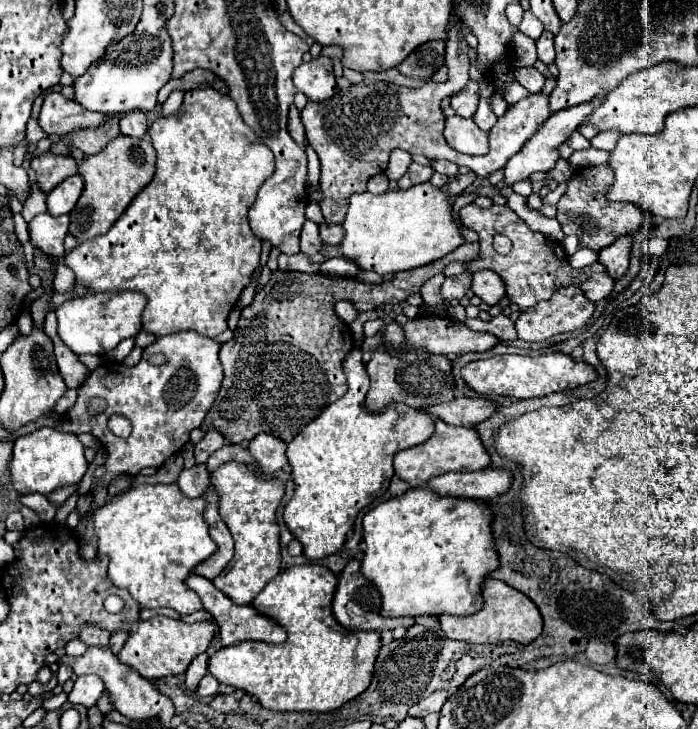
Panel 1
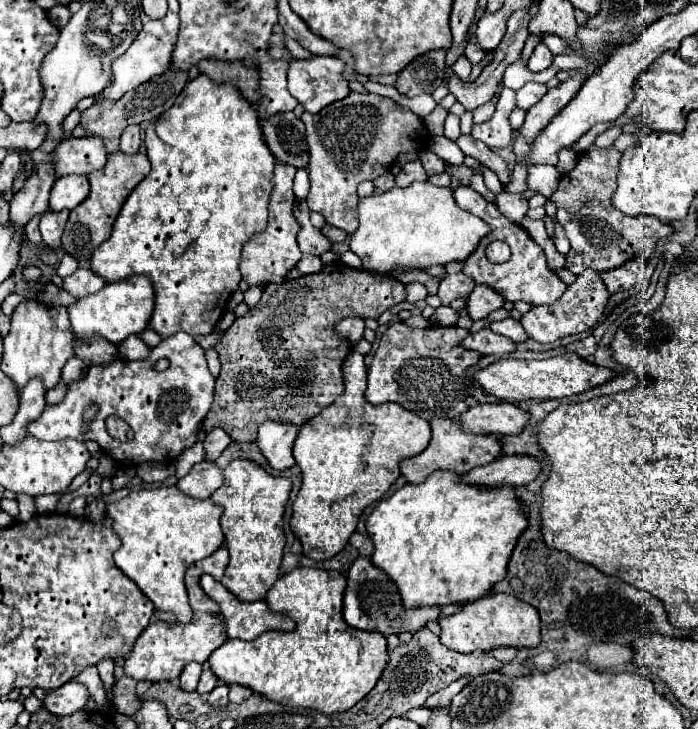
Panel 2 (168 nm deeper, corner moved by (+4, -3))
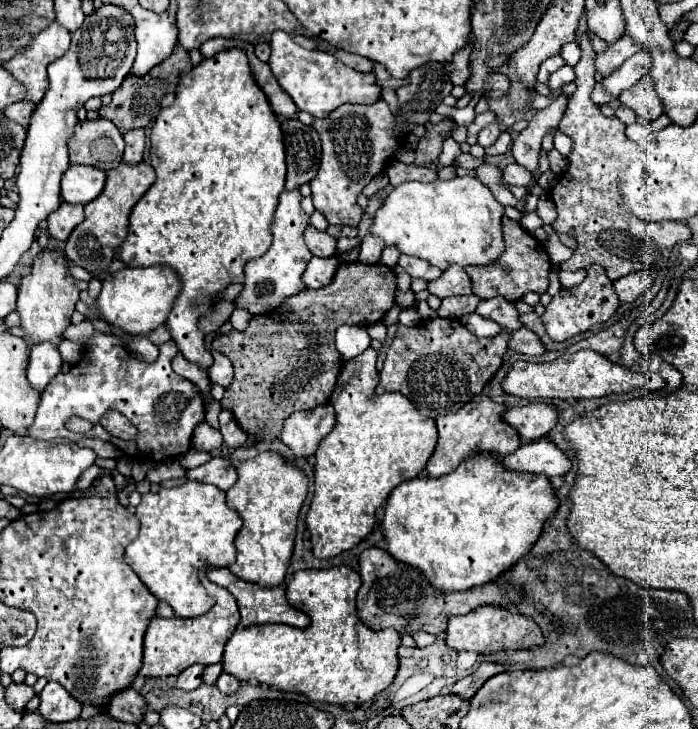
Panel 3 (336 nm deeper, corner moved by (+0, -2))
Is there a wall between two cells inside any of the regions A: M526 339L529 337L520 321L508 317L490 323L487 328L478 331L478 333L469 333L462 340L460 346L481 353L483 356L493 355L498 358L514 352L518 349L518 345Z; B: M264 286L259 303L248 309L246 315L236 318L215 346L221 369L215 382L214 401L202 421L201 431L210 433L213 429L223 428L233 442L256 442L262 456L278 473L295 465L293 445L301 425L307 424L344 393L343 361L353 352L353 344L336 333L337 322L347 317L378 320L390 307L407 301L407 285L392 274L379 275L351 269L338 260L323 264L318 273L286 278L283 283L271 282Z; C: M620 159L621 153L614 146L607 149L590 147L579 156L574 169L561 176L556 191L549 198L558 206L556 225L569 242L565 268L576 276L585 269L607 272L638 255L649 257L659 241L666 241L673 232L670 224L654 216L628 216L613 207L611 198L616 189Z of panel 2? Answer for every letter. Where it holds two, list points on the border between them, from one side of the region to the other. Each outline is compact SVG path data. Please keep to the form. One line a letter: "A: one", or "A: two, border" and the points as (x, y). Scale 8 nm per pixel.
A: two, border (487, 328), (507, 336), (517, 345)
B: two, border (299, 427), (291, 423), (266, 419), (257, 428), (256, 441)
C: one

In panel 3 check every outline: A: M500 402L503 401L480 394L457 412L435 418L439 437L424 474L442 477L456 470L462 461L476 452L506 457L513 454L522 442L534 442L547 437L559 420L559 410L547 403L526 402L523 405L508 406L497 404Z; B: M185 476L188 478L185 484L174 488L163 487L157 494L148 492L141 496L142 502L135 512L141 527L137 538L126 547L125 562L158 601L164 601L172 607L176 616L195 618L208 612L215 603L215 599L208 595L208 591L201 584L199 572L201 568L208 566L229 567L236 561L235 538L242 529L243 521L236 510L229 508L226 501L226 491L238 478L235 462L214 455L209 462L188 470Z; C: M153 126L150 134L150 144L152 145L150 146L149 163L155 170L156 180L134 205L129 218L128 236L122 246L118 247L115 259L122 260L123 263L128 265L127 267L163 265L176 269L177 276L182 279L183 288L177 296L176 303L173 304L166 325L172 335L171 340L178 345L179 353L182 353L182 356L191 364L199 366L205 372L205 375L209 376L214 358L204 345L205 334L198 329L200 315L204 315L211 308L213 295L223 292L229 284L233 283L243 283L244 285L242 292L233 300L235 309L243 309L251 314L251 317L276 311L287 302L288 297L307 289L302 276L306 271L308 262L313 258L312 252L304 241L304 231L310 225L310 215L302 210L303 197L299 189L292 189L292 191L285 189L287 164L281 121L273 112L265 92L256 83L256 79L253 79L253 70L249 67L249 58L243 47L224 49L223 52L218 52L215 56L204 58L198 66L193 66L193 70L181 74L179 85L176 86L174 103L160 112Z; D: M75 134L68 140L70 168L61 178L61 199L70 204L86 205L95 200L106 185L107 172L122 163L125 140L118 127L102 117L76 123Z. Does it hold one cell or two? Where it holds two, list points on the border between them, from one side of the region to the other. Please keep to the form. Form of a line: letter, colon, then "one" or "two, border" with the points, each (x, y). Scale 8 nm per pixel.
A: two, border (508, 406), (503, 412), (502, 417), (518, 432), (522, 441)
B: two, border (188, 479), (198, 479), (212, 483), (225, 491)
C: two, border (284, 188), (269, 224), (271, 243), (262, 255), (250, 259), (243, 266), (243, 283)
D: two, border (71, 165), (85, 164), (99, 167), (106, 172)

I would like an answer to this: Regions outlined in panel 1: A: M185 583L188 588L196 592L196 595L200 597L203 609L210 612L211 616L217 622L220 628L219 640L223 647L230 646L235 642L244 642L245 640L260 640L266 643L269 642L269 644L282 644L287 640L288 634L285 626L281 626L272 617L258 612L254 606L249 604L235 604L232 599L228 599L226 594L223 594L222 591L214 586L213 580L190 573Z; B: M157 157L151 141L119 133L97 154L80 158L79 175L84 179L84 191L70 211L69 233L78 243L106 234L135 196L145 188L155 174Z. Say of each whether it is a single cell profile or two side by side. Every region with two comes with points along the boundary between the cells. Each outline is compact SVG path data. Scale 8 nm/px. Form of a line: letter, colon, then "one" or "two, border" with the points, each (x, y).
A: one
B: one

